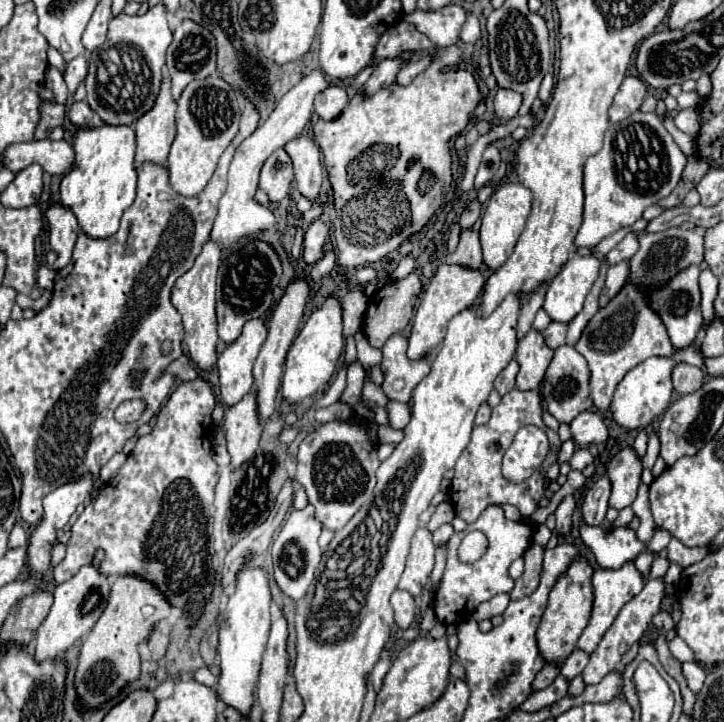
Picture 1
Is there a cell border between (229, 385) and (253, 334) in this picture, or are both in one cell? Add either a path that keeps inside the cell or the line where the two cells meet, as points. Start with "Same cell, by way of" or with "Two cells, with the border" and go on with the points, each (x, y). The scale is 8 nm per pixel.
Same cell, by way of (242, 360)

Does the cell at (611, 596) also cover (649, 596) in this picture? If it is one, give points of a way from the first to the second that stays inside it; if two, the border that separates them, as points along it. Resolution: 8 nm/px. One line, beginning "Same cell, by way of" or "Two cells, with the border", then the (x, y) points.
Two cells, with the border (589, 654), (596, 650), (606, 631), (614, 624), (622, 607), (642, 591), (646, 584), (646, 579)

